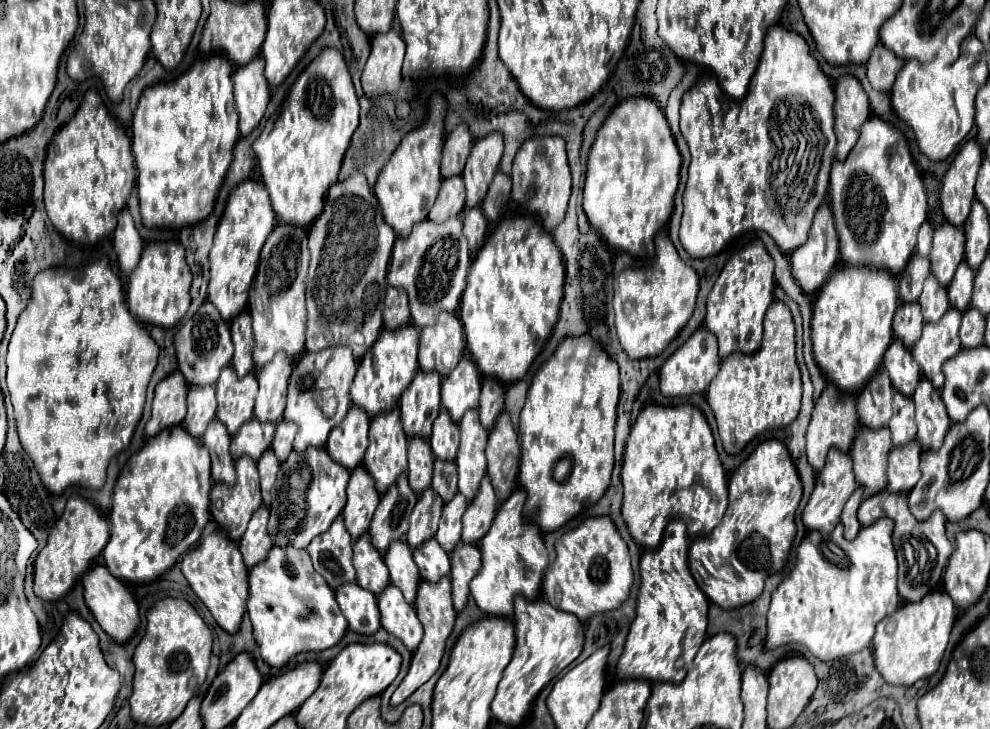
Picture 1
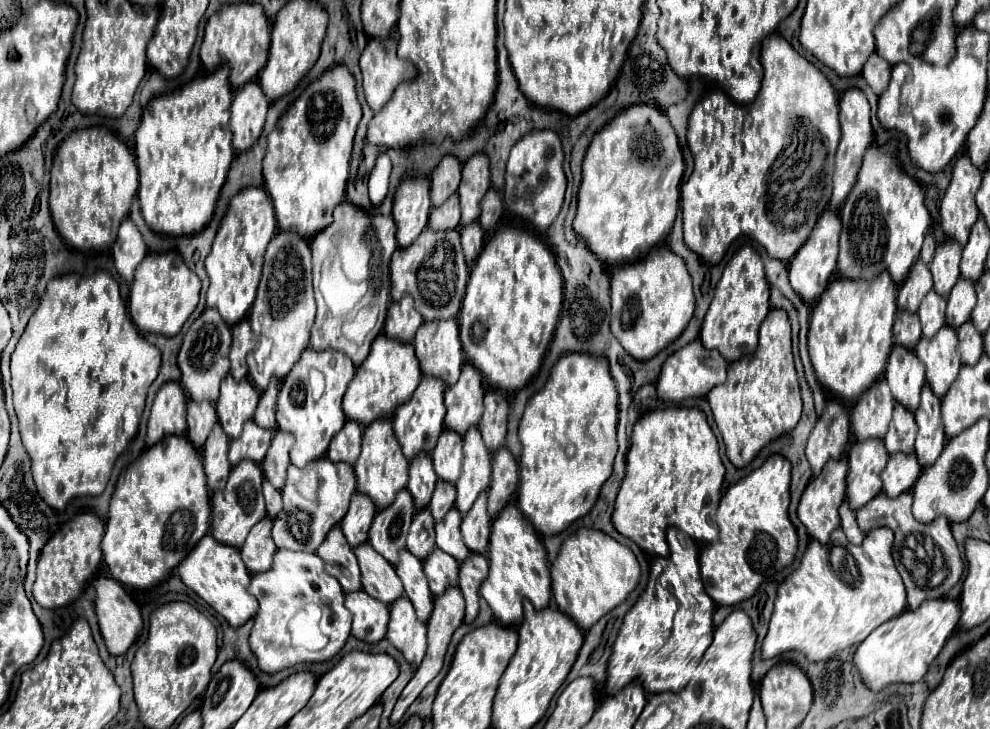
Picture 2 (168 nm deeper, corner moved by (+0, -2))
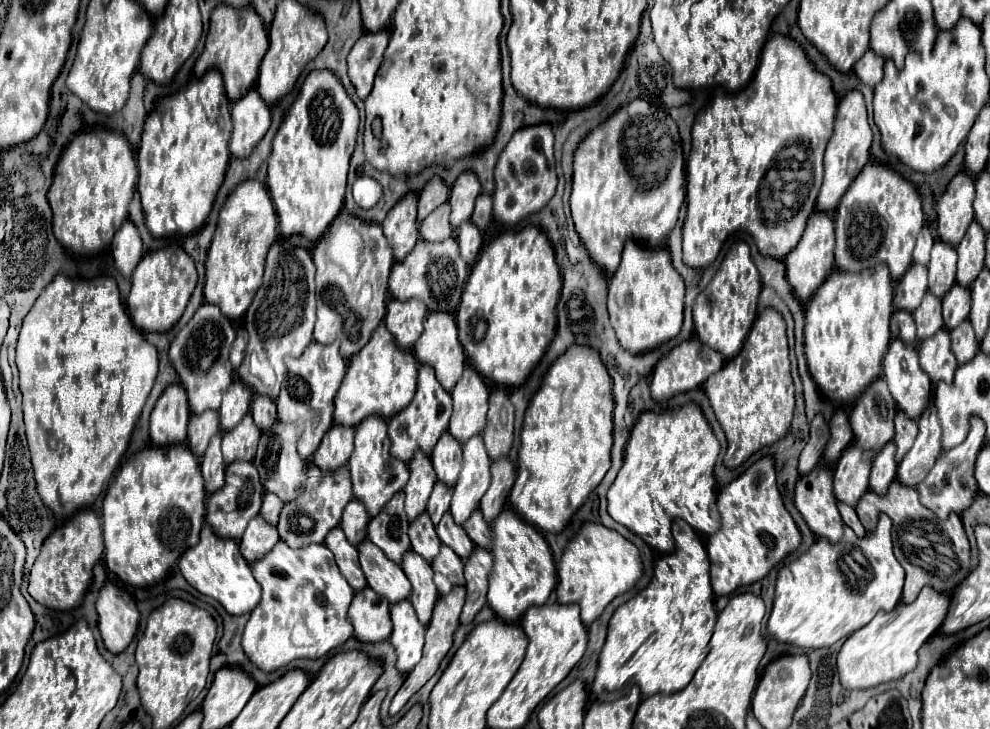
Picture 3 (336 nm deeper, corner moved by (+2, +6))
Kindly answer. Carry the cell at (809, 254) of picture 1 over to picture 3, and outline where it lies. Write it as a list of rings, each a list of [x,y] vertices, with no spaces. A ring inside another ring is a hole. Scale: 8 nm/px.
[[[814,211],[810,215],[810,221],[806,223],[806,231],[804,231],[800,243],[796,245],[796,249],[790,255],[786,255],[784,263],[786,263],[786,277],[788,277],[796,297],[802,301],[808,301],[816,293],[818,285],[822,285],[822,281],[830,275],[830,271],[834,267],[834,221],[828,213]]]

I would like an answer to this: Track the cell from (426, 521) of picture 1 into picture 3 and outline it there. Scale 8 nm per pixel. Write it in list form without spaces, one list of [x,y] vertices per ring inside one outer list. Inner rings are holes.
[[[422,513],[420,517],[416,517],[410,523],[410,543],[412,543],[412,551],[416,551],[420,557],[424,557],[426,561],[432,561],[438,551],[440,551],[440,539],[434,531],[434,525],[428,517],[428,513]]]

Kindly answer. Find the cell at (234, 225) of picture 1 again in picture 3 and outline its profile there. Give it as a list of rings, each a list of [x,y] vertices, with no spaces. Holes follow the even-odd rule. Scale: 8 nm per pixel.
[[[258,179],[242,181],[230,193],[220,211],[218,227],[206,257],[204,299],[208,303],[218,305],[222,309],[222,315],[226,315],[230,321],[240,319],[250,307],[250,301],[254,299],[258,285],[262,285],[266,253],[270,245],[276,241],[276,237],[278,219],[274,205],[270,201],[270,193]]]

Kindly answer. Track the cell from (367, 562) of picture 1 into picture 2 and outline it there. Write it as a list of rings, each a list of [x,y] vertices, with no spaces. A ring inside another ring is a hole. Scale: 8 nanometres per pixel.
[[[368,543],[358,545],[354,549],[354,555],[360,563],[364,591],[368,591],[374,599],[386,605],[392,605],[398,597],[404,595],[402,581],[396,575],[394,567],[384,557],[380,557]]]

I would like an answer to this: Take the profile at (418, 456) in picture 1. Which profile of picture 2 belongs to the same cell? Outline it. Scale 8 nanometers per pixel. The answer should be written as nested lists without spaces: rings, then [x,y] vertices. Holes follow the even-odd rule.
[[[420,453],[410,461],[410,481],[408,481],[408,491],[414,497],[414,507],[416,511],[428,507],[430,497],[434,493],[438,477],[432,467],[432,459],[428,453]]]

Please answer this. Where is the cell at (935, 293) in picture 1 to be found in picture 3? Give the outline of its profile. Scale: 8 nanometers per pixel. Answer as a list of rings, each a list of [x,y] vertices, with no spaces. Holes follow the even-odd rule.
[[[930,291],[922,299],[922,305],[914,311],[914,321],[918,327],[918,339],[926,339],[944,327],[942,323],[942,299],[934,297]]]

